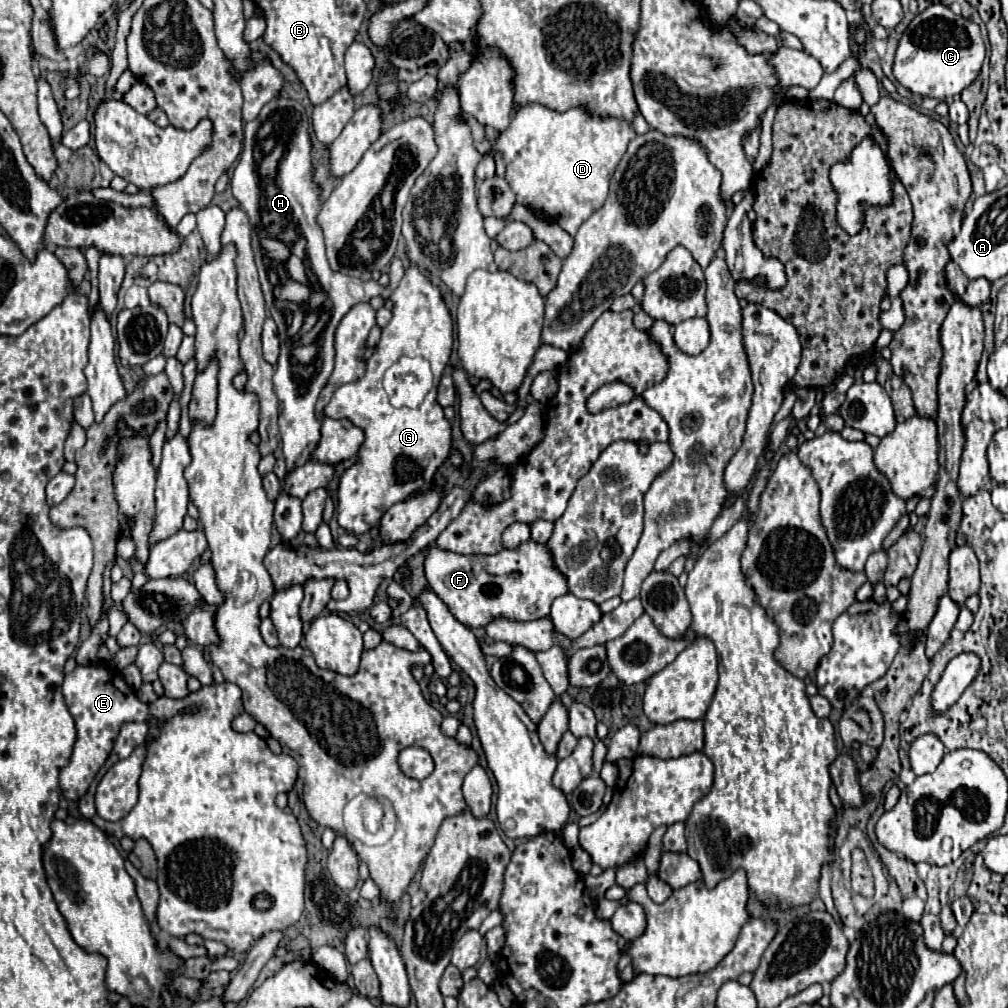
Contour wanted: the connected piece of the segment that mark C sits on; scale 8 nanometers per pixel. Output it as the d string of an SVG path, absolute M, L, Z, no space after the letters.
M939 3L931 5L925 9L925 13L919 13L909 23L895 53L893 73L905 89L943 101L947 97L959 95L977 79L983 59L985 43L979 25L961 15L955 15L949 7Z

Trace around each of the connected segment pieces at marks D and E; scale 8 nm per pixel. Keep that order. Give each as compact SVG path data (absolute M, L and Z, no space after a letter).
M529 103L517 109L511 125L492 146L492 154L502 154L509 173L513 173L508 174L513 176L505 175L505 179L515 193L517 203L547 221L555 221L573 237L581 223L605 203L609 181L635 135L629 121L619 117L603 119L593 115L585 105L559 113L545 105Z
M77 665L65 675L63 697L75 719L77 741L69 763L59 771L59 787L67 799L77 801L85 795L99 767L107 761L121 725L127 721L145 721L149 713L147 703L139 701L135 691L123 681L121 673L105 665Z

